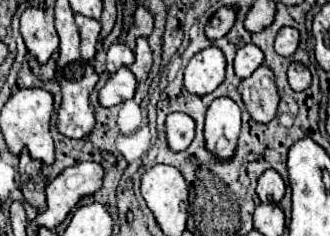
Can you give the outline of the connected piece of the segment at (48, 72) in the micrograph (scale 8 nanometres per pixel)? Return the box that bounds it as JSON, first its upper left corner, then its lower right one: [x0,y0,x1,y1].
[26,53,58,81]

